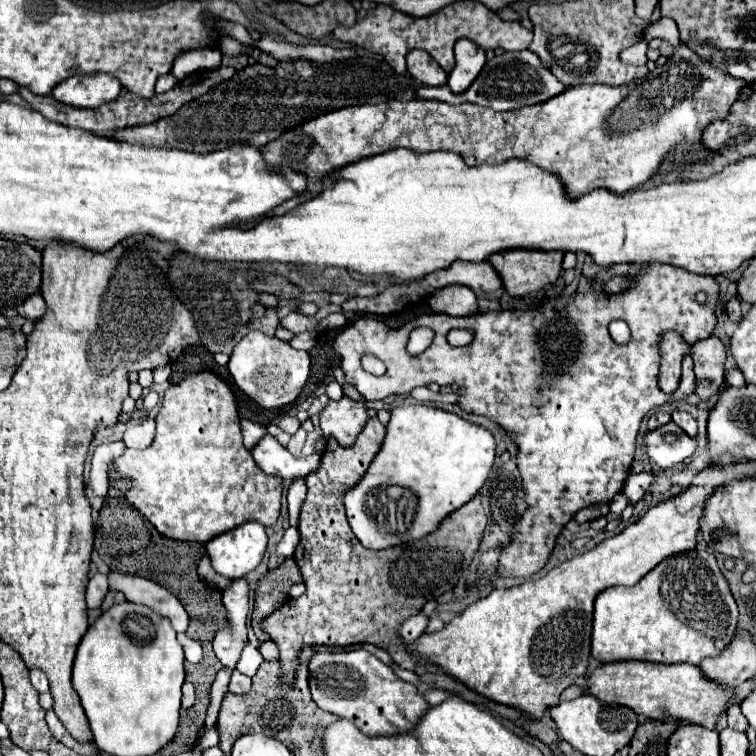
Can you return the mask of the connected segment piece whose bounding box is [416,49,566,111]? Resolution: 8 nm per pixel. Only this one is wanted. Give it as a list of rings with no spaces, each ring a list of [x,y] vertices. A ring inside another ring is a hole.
[[[508,51],[502,55],[492,57],[484,69],[480,71],[480,75],[474,79],[472,87],[468,87],[468,91],[464,91],[464,95],[456,95],[450,91],[448,85],[442,87],[421,86],[416,89],[419,99],[444,101],[444,103],[476,103],[482,107],[490,107],[494,111],[512,111],[512,109],[520,109],[526,105],[536,105],[536,103],[544,103],[556,95],[560,95],[562,91],[566,91],[566,85],[560,83],[538,59],[536,53],[532,51]]]

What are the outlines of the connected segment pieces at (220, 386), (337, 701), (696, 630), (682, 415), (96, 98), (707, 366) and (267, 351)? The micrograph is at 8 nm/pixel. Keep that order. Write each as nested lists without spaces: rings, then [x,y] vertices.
[[[204,371],[204,373],[190,373],[186,379],[182,379],[180,383],[176,385],[170,385],[166,395],[164,395],[164,401],[162,401],[162,407],[160,407],[160,413],[156,415],[156,437],[152,441],[152,445],[144,451],[136,451],[136,449],[126,449],[126,453],[122,457],[116,459],[116,469],[122,477],[130,477],[132,479],[132,489],[128,491],[126,499],[162,533],[162,535],[168,535],[170,539],[178,539],[178,541],[196,541],[196,543],[208,543],[210,539],[214,539],[216,535],[222,535],[224,531],[230,531],[234,527],[238,527],[240,523],[246,523],[246,521],[258,521],[262,523],[264,527],[272,527],[276,525],[276,519],[280,515],[280,495],[282,495],[282,479],[276,479],[276,477],[270,477],[266,475],[252,459],[252,453],[244,447],[242,443],[242,433],[240,433],[240,417],[238,417],[238,407],[236,407],[236,399],[234,399],[234,393],[230,391],[230,387],[218,379],[214,373],[210,371]]]
[[[366,649],[316,653],[310,661],[310,691],[320,709],[352,721],[368,737],[412,733],[430,707],[412,683],[398,679],[388,665]]]
[[[708,551],[676,553],[660,561],[648,575],[644,575],[634,587],[610,587],[604,589],[594,603],[594,629],[592,629],[592,657],[600,663],[610,661],[654,661],[654,663],[690,663],[698,665],[704,657],[716,657],[736,633],[738,609],[730,593],[728,581],[716,565],[716,557]]]
[[[674,411],[672,413],[672,421],[678,427],[682,427],[690,437],[696,437],[696,419],[690,413],[686,413],[686,411]]]
[[[74,75],[58,83],[52,89],[52,97],[72,107],[96,109],[102,103],[114,101],[120,89],[120,81],[112,75]]]
[[[708,337],[692,347],[694,373],[696,373],[696,395],[708,399],[718,395],[724,387],[724,361],[726,349],[718,337]]]
[[[260,331],[248,333],[232,351],[228,361],[228,371],[234,383],[260,407],[264,409],[278,409],[290,405],[300,395],[308,371],[310,371],[310,357],[306,351],[296,351],[288,343],[278,341],[276,337],[268,337]]]

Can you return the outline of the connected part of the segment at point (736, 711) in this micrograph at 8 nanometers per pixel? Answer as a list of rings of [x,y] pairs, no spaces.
[[[730,705],[728,707],[728,727],[732,727],[732,729],[736,729],[736,731],[746,731],[748,729],[748,721],[746,721],[746,717],[742,715],[742,711],[740,711],[740,705]]]

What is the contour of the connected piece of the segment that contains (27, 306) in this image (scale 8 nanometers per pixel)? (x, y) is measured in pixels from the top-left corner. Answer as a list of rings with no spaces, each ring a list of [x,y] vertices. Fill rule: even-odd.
[[[40,293],[32,295],[28,301],[24,301],[20,307],[18,307],[18,313],[24,317],[24,319],[30,319],[30,321],[38,321],[42,319],[42,315],[46,313],[46,303],[42,299]]]

